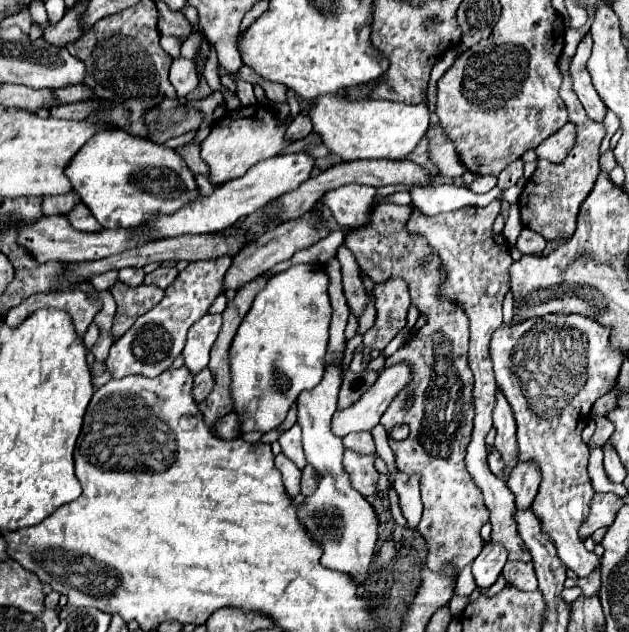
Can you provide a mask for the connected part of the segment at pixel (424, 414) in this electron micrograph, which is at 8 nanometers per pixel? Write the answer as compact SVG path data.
M379 204L373 214L371 222L363 228L351 230L345 236L347 248L355 254L361 270L369 280L375 284L387 282L391 278L401 278L409 286L411 304L419 310L419 316L425 316L427 322L421 330L417 330L393 356L387 358L387 364L395 364L401 360L411 362L413 366L413 380L411 390L405 388L403 400L393 400L391 406L385 410L381 424L389 432L395 424L409 424L411 434L407 440L393 442L389 438L389 446L397 458L397 466L405 474L421 474L421 498L423 498L423 518L419 522L419 530L425 536L429 544L429 556L427 566L435 572L443 572L443 566L451 566L455 574L459 574L465 566L469 566L477 554L483 548L483 538L479 534L481 526L489 522L489 512L485 510L481 492L473 484L473 478L469 478L469 472L465 470L465 450L471 440L473 430L473 374L467 366L467 350L469 350L469 320L465 312L459 306L453 306L453 302L437 298L441 274L439 274L439 258L437 254L425 244L423 238L415 238L405 230L405 222L409 218L411 206L397 206L397 204Z

